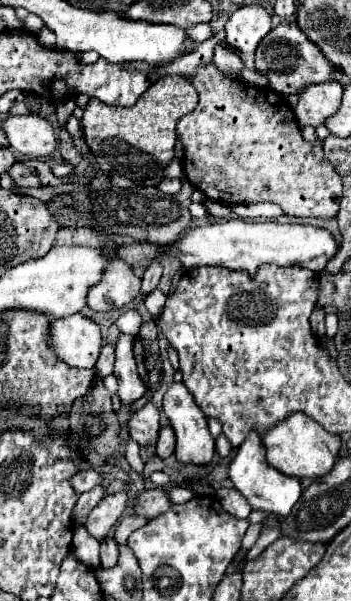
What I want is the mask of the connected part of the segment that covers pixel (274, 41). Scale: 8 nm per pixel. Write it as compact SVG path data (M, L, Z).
M281 22L259 42L255 52L255 66L257 72L267 76L271 90L281 96L301 92L311 84L333 80L335 74L335 66L331 66L329 60L321 54L321 50L307 40L307 36L299 30L295 22Z

